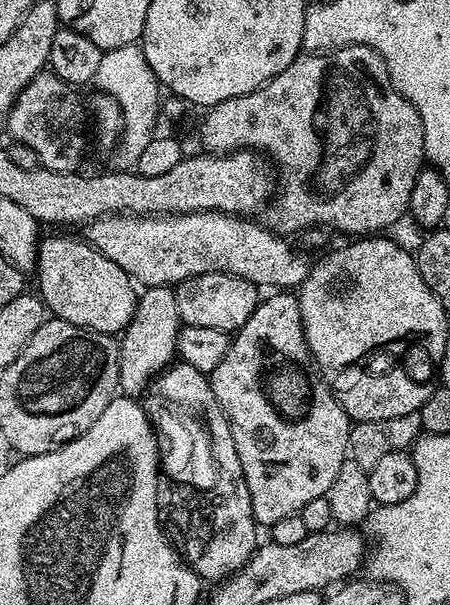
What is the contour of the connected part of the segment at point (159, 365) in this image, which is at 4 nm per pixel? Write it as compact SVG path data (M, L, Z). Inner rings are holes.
M144 287L136 296L134 317L119 336L120 391L128 397L140 397L147 387L177 358L176 342L182 324L176 292L172 287Z

